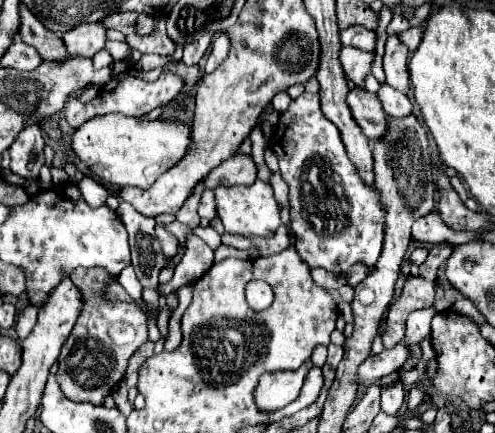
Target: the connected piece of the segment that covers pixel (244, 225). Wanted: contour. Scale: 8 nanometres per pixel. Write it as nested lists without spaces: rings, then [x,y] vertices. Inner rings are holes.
[[[257,180],[253,186],[231,186],[231,188],[215,188],[217,198],[217,214],[223,220],[225,232],[229,234],[257,234],[257,236],[273,236],[281,226],[281,206],[273,196],[273,188],[269,182]]]

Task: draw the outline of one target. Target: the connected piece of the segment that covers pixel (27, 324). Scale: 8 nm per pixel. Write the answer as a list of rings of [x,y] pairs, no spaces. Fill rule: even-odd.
[[[27,306],[27,308],[19,314],[17,324],[15,324],[19,342],[23,342],[23,340],[31,334],[31,330],[33,330],[33,326],[35,326],[35,322],[37,322],[37,312],[39,312],[39,308],[35,308],[35,306]]]

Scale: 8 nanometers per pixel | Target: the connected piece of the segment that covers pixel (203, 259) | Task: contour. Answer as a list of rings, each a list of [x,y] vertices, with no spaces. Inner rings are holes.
[[[195,234],[187,236],[187,250],[181,262],[175,268],[175,276],[171,282],[159,286],[159,296],[169,296],[171,292],[179,290],[185,284],[193,284],[199,280],[209,268],[213,266],[213,250],[199,240]]]

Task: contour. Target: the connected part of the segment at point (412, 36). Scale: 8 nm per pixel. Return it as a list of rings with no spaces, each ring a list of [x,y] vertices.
[[[423,24],[421,26],[411,26],[409,30],[405,30],[403,34],[399,34],[399,38],[403,38],[405,46],[409,48],[409,54],[413,54],[423,38]]]

